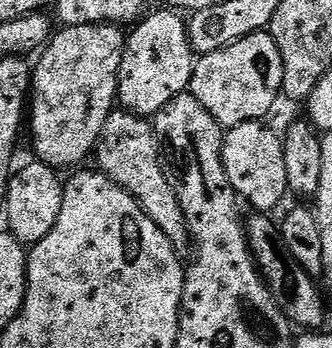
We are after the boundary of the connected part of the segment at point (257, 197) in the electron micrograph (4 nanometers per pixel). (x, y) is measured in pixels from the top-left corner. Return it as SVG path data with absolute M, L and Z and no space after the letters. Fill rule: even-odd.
M252 121L242 123L236 127L230 128L223 136L223 168L227 183L236 193L236 196L244 204L245 202L259 213L274 212L274 207L282 201L283 195L288 194L287 178L285 177L285 161L283 160L283 142L280 136L274 135L269 128L263 127L262 122Z

